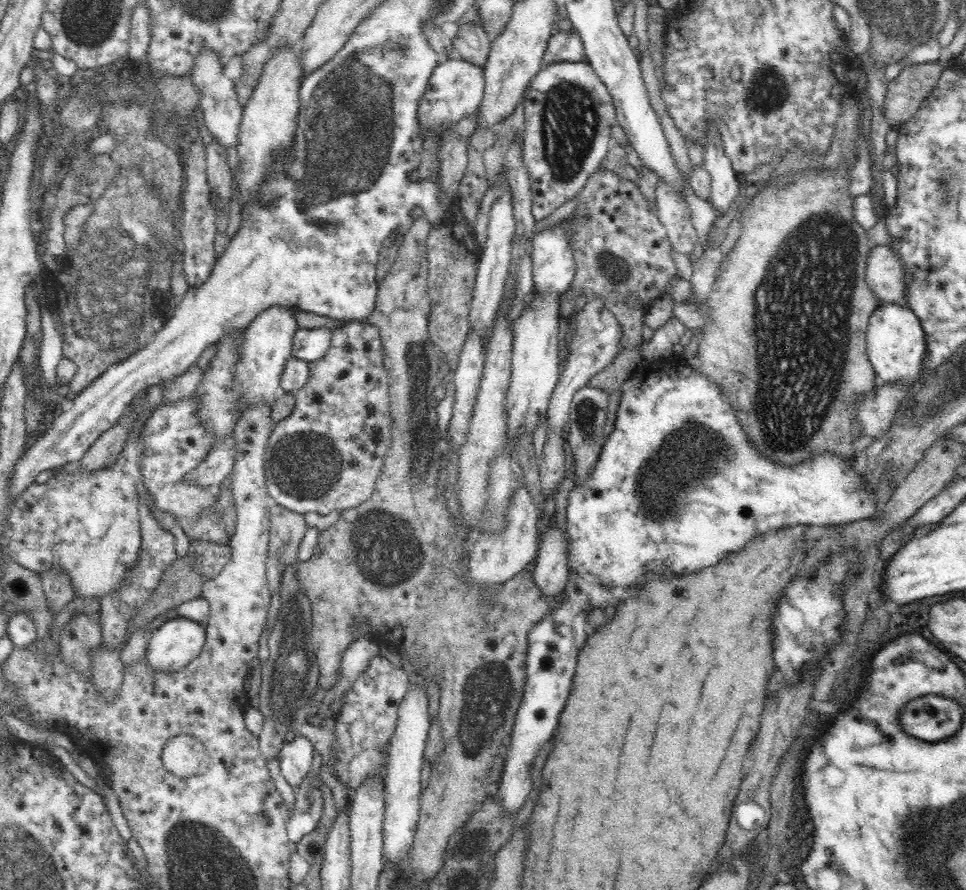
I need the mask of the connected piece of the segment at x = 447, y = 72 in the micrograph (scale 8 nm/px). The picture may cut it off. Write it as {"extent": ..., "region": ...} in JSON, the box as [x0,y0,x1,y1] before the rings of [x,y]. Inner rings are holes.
{"extent":[418,60,484,137],"region":[[[442,60],[440,66],[434,67],[424,90],[424,96],[418,106],[418,123],[420,123],[420,137],[424,137],[430,130],[433,136],[450,125],[455,125],[461,118],[477,112],[484,96],[484,71],[483,66],[470,64],[466,60]]]}

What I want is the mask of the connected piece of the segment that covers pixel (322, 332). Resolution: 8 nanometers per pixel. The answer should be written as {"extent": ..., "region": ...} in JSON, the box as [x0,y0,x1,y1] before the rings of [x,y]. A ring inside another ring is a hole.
{"extent":[291,328,331,362],"region":[[[330,328],[298,329],[293,338],[291,356],[308,362],[322,358],[331,345]]]}

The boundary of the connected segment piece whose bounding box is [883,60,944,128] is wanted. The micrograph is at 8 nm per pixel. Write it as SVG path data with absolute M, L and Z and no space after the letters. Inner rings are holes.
M939 60L909 65L888 83L883 113L893 128L914 116L922 101L937 85L943 70Z

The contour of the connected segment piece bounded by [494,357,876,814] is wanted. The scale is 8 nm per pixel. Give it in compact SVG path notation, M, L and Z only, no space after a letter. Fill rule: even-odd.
M680 357L678 360L660 359L659 361L643 361L637 368L632 378L629 378L622 384L622 396L616 411L616 420L614 430L602 445L598 460L593 466L593 469L587 474L587 477L576 485L569 492L569 501L567 504L567 539L569 552L569 578L563 589L565 597L563 601L552 611L546 615L538 624L532 626L528 632L528 652L526 662L526 684L524 686L524 694L520 701L515 721L513 724L513 732L511 734L512 742L508 748L508 756L504 758L504 768L502 768L501 779L494 791L498 791L500 795L500 803L502 809L507 814L516 814L522 809L522 806L528 799L528 794L532 790L532 775L531 769L540 750L546 742L553 739L556 734L556 726L558 726L558 716L564 710L564 704L570 696L570 688L572 688L572 680L575 674L577 665L577 656L580 648L586 642L586 616L588 616L588 608L606 608L608 604L616 607L620 602L624 602L628 596L632 596L632 592L644 582L646 574L660 574L662 570L670 572L670 574L694 574L700 572L706 566L714 566L716 562L720 562L724 556L728 556L730 552L738 552L740 548L744 548L754 536L764 534L768 530L780 530L786 526L794 526L794 524L838 524L846 525L849 522L860 519L870 519L874 510L876 510L876 498L874 491L866 491L864 489L864 475L860 475L860 470L857 467L857 461L842 460L836 454L814 454L812 458L800 462L798 466L784 466L780 462L774 462L770 458L764 458L762 454L758 454L758 450L752 446L752 442L748 440L746 432L742 430L734 409L730 406L729 397L722 391L722 387L716 383L708 382L708 378L702 373L698 373L698 369L694 364L688 365L685 360Z

